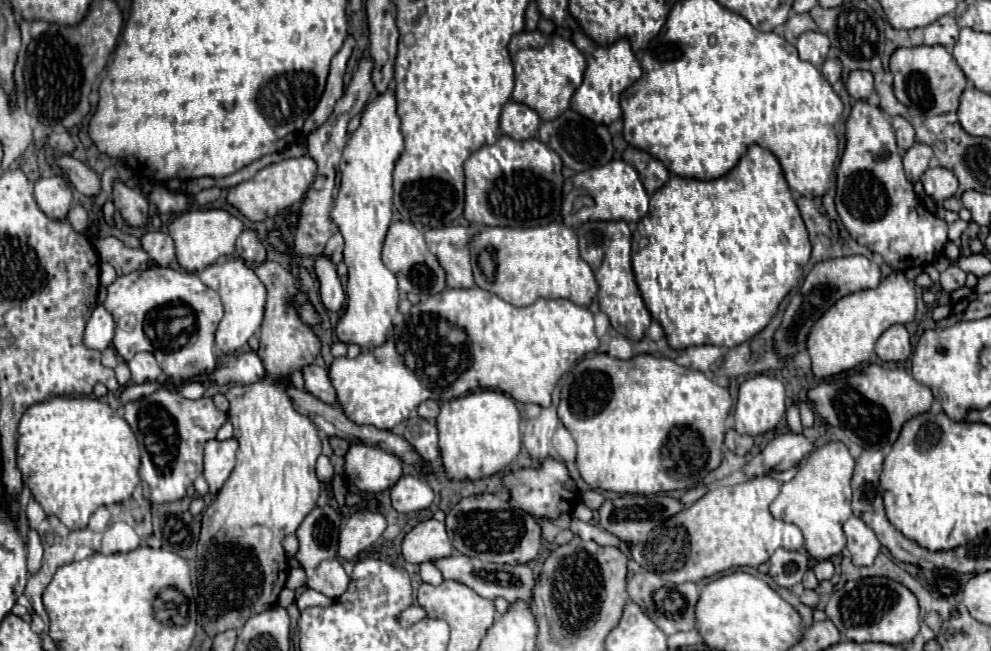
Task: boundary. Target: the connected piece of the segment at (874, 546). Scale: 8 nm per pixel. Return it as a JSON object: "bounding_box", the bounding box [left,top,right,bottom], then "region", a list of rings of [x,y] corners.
{"bounding_box":[844,517,880,567],"region":[[[850,517],[844,523],[844,533],[848,539],[846,549],[852,555],[852,563],[856,567],[872,565],[876,555],[880,553],[880,543],[878,543],[874,531],[864,521],[860,521],[858,517]]]}

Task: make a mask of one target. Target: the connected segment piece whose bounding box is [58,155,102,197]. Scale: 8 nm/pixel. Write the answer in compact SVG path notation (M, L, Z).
M62 155L58 159L58 165L60 169L68 175L70 183L84 195L88 197L96 197L100 195L100 177L90 169L86 167L82 161L74 159L74 157L68 157L68 155Z

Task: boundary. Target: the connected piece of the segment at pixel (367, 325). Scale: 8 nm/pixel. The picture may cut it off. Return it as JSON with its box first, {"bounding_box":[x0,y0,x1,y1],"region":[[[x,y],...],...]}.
{"bounding_box":[332,89,404,351],"region":[[[388,89],[374,97],[362,111],[360,127],[350,135],[340,161],[340,191],[332,209],[332,221],[344,237],[344,263],[348,267],[346,311],[336,325],[342,343],[360,345],[372,351],[390,339],[392,319],[398,313],[398,281],[382,263],[382,245],[392,219],[392,169],[404,149],[400,119],[396,115],[396,97]]]}

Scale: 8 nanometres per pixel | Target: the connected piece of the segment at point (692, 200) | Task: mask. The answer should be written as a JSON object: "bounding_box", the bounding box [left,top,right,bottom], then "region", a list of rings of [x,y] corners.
{"bounding_box":[632,145,810,349],"region":[[[750,145],[748,153],[726,177],[698,181],[672,175],[668,183],[650,197],[650,214],[639,224],[639,232],[646,226],[646,235],[640,235],[632,249],[636,283],[648,311],[662,325],[672,349],[692,345],[736,347],[748,341],[770,323],[780,301],[798,285],[802,267],[810,259],[809,235],[782,167],[772,151],[760,145]]]}

